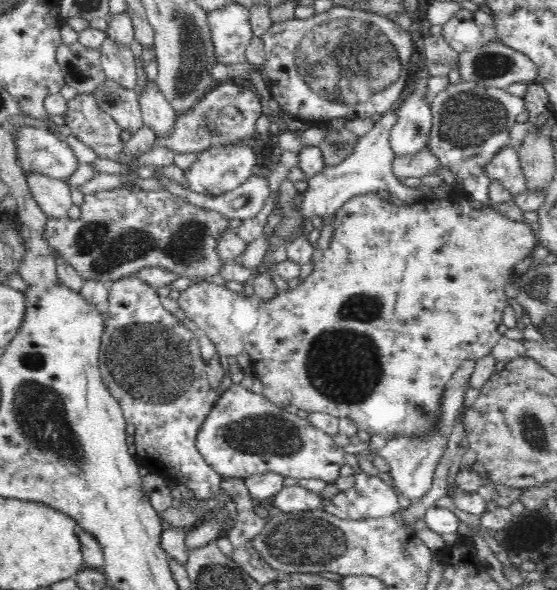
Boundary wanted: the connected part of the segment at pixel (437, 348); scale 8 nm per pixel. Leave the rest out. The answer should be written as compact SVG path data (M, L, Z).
M459 188L458 190L453 191L447 197L443 199L436 199L432 201L430 204L425 204L424 202L418 202L414 205L402 204L402 206L394 206L391 201L386 201L386 199L382 197L378 197L374 192L370 192L367 194L360 194L350 198L337 212L334 216L334 220L332 221L332 225L334 225L334 234L332 234L332 240L330 240L330 244L327 249L323 252L319 253L318 256L314 259L314 270L313 272L304 279L296 288L287 289L285 291L279 292L271 299L260 299L258 295L254 294L246 295L243 293L233 292L229 289L226 289L223 286L216 286L216 284L211 284L206 281L202 281L197 284L193 284L186 290L180 292L180 296L177 299L179 304L179 308L182 308L185 312L185 318L190 318L195 322L197 326L197 331L206 333L206 336L210 338L210 340L215 344L215 349L220 357L229 357L235 356L238 354L242 354L242 352L246 352L249 354L251 358L250 366L252 367L252 374L256 376L257 379L262 383L263 386L263 395L270 400L271 403L274 403L276 406L280 408L284 408L287 404L294 404L296 408L306 411L307 413L312 412L324 412L330 414L331 416L336 416L338 418L348 418L354 421L357 424L357 427L360 430L366 430L369 434L379 434L380 436L388 437L389 434L396 434L397 437L406 436L406 434L411 434L411 436L422 436L422 434L426 434L426 432L430 432L438 421L441 420L441 404L440 400L442 400L442 394L444 394L444 388L446 388L446 383L454 372L460 368L460 365L468 359L477 360L486 356L491 350L494 348L494 345L498 342L498 339L501 338L500 332L498 332L498 326L502 324L502 316L504 312L504 308L508 306L508 297L506 296L505 289L509 284L509 280L512 277L511 271L515 268L515 266L521 260L524 260L526 256L530 256L532 251L534 250L534 246L536 246L536 234L534 230L530 227L529 223L526 222L516 222L507 218L506 216L502 216L502 214L498 213L494 207L483 206L481 209L475 209L471 204L471 200L466 197L466 192Z

